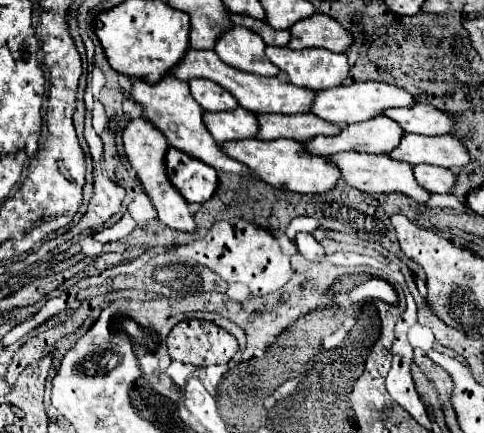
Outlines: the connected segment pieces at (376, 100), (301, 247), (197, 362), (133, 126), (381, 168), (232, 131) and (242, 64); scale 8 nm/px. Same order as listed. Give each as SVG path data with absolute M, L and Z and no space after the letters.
M354 82L350 86L334 86L334 88L316 92L310 112L322 120L332 122L332 124L346 126L346 124L354 124L354 122L362 122L362 120L380 116L382 110L386 110L386 108L400 108L400 106L410 108L414 104L416 102L414 102L412 94L398 86L390 86L384 82Z
M308 232L296 234L294 242L296 242L296 246L298 246L298 252L300 252L306 260L318 260L320 256L324 256L322 246L320 246L320 244L314 240L314 236L308 234Z
M184 320L176 324L166 342L172 360L194 366L228 364L238 352L238 342L232 334L202 320Z
M142 118L132 120L124 128L122 138L124 138L126 158L128 158L130 166L136 170L138 180L144 186L144 192L152 200L152 204L154 204L154 208L158 212L158 220L162 224L174 228L174 230L194 232L196 230L196 224L194 224L194 218L192 218L192 214L188 210L188 202L184 202L180 198L180 194L176 192L176 188L170 184L170 180L166 176L166 166L164 166L164 154L166 154L166 148L168 148L166 138L158 132L158 128L154 128L154 124L146 124L146 120L142 120Z
M338 152L330 156L330 164L334 164L340 170L342 182L360 190L360 192L370 192L370 194L392 194L400 192L410 196L414 202L426 204L430 194L424 188L418 188L418 182L412 176L412 166L402 164L398 160L390 160L386 154L364 154L364 152Z
M240 106L226 112L204 112L202 120L216 142L256 138L258 132L256 116Z
M232 24L216 40L216 54L230 66L258 76L276 76L280 70L264 54L266 44L256 32Z

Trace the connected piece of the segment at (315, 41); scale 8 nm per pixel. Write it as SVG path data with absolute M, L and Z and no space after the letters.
M314 14L298 20L290 28L288 48L326 48L332 52L346 52L352 44L352 34L344 30L332 16Z

